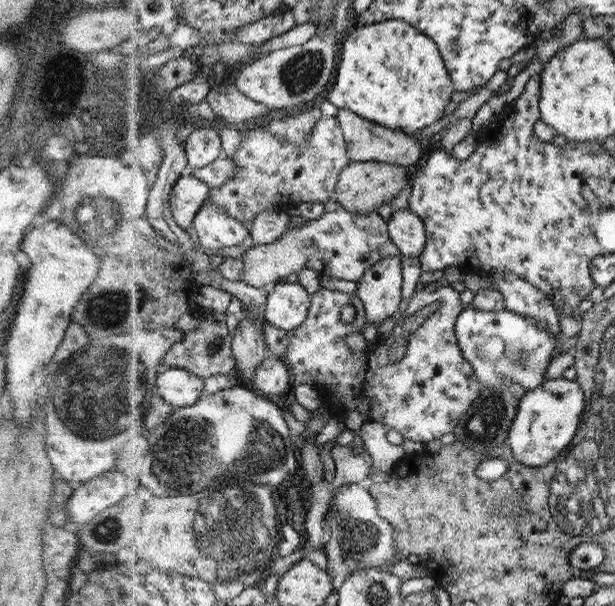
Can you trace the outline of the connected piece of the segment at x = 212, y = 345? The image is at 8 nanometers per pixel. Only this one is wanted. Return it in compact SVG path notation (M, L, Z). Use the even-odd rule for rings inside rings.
M212 312L202 321L200 328L185 335L185 339L174 344L165 357L154 363L155 367L178 367L188 369L204 378L217 374L230 374L238 366L235 357L235 333L228 328L225 313Z

